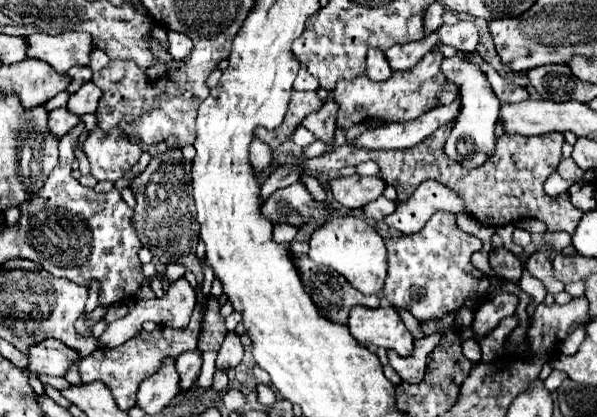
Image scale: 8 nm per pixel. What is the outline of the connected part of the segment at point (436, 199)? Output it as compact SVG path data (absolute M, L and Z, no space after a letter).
M436 180L422 182L406 202L396 202L396 210L384 222L404 234L418 232L438 210L444 212L466 212L462 198L448 190Z

